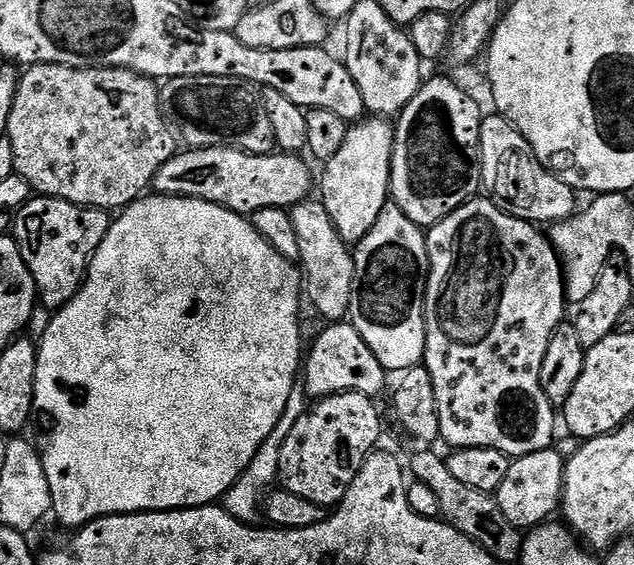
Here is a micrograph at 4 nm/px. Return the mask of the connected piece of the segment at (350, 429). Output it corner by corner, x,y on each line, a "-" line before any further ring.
348,391
316,400
305,410
287,441
283,441
283,453
279,453
279,479
284,490
307,497
307,501
315,501
320,507
336,508
367,457
380,444
381,415
373,403
370,396

